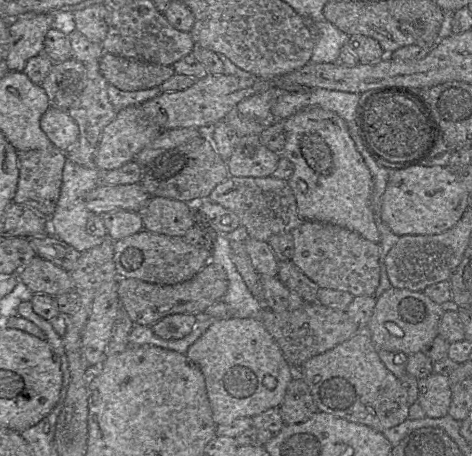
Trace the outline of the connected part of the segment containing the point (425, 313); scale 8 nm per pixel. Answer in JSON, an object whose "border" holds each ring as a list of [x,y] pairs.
{"border":[[[392,286],[377,297],[374,312],[365,331],[378,350],[403,352],[408,356],[421,352],[439,335],[438,327],[443,312],[442,306],[423,292]]]}

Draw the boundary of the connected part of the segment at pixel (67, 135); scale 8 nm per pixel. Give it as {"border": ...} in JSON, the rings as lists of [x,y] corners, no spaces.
{"border":[[[49,107],[40,119],[40,127],[52,145],[67,152],[78,141],[79,127],[67,111]]]}

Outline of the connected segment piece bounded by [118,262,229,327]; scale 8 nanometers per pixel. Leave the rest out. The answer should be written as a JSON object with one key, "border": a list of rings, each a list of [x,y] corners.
{"border":[[[209,262],[193,278],[178,284],[155,284],[136,278],[119,278],[118,295],[121,308],[134,324],[151,327],[162,318],[172,314],[203,315],[212,304],[222,301],[228,290],[228,277],[224,268]]]}

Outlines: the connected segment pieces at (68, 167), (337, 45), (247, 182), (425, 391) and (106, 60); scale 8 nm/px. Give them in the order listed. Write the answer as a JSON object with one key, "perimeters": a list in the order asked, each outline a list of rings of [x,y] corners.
{"perimeters":[[[[66,159],[57,205],[49,218],[49,234],[66,242],[80,253],[100,245],[105,239],[110,239],[92,236],[86,230],[87,221],[93,213],[86,206],[85,194],[101,184],[101,173],[97,167],[81,166]]],[[[326,20],[313,24],[314,50],[311,63],[336,63],[341,48],[347,44],[349,36]]],[[[229,176],[213,189],[208,198],[235,213],[249,237],[260,241],[268,242],[271,236],[279,233],[291,233],[304,221],[298,214],[295,195],[288,180],[273,176]]],[[[431,373],[418,379],[418,400],[426,417],[441,418],[448,415],[451,405],[450,379],[447,375]]],[[[104,52],[98,59],[107,82],[122,91],[139,91],[159,87],[175,74],[172,66],[129,59]]]]}

